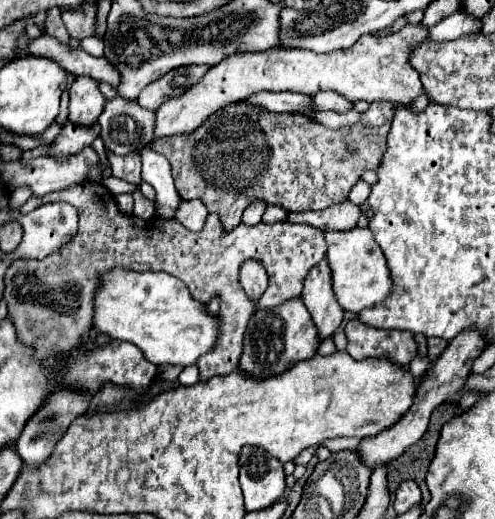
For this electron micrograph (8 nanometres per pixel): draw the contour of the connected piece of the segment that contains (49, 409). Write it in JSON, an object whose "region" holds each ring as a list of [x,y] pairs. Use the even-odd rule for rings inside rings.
{"region":[[[60,389],[50,395],[46,405],[26,423],[20,439],[16,441],[16,451],[18,451],[24,467],[40,467],[52,455],[56,443],[62,439],[68,425],[88,409],[90,399],[92,399],[90,395],[82,395],[78,391],[68,391],[68,389]]]}

